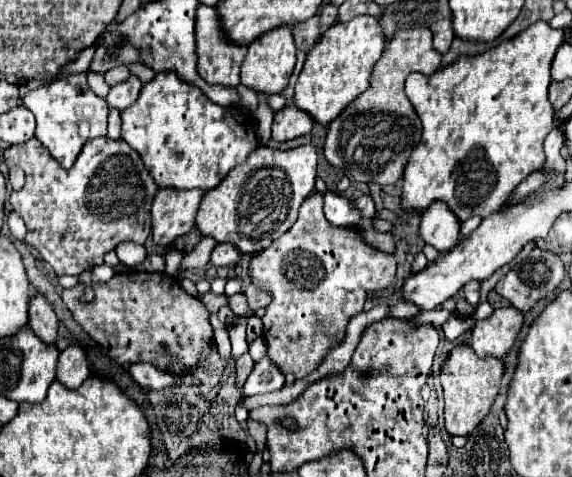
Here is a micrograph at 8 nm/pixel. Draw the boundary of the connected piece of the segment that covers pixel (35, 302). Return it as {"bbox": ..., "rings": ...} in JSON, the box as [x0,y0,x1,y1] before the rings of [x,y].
{"bbox":[28,293,58,343],"rings":[[[38,293],[30,299],[30,317],[28,325],[30,329],[44,341],[44,343],[54,343],[58,335],[58,317],[50,305],[50,301]]]}

